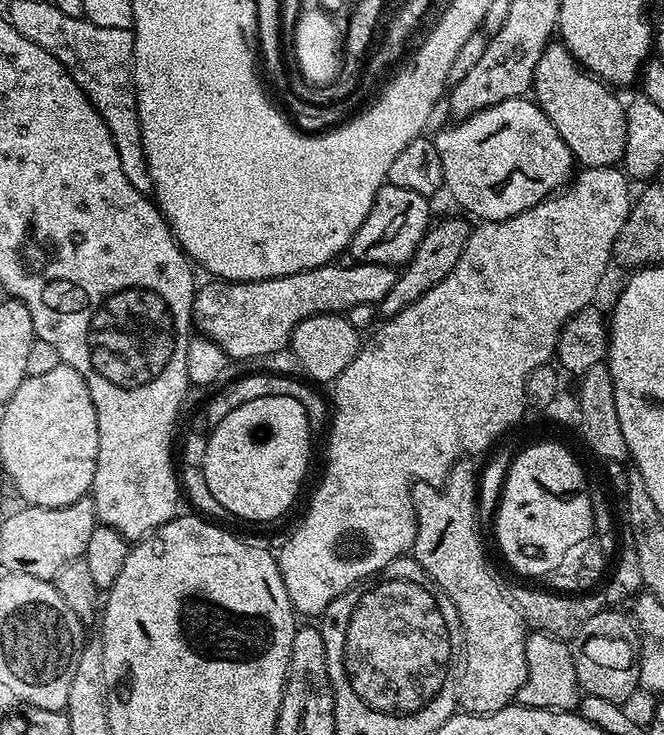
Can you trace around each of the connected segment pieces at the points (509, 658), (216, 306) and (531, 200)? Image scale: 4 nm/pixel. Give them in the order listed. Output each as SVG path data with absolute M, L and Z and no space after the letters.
M472 458L458 460L439 486L425 480L411 485L410 495L416 510L416 541L410 552L418 566L422 566L430 579L448 595L450 602L454 602L462 622L464 655L458 676L459 707L465 712L493 712L513 703L522 682L526 682L526 625L512 603L509 589L504 589L499 578L492 573L484 544L480 541L480 524L476 521L476 483L480 480L480 468L474 461Z
M333 262L282 278L241 284L216 278L208 282L212 284L201 283L197 287L196 297L192 303L192 323L195 331L208 340L213 340L228 355L229 360L262 358L262 354L274 354L278 350L289 347L298 322L306 318L321 316L327 312L346 314L354 306L379 305L380 301L386 298L386 294L390 294L397 275L397 269L387 264L358 262L354 266L346 266L343 262Z
M535 99L503 100L452 123L456 124L442 129L434 136L438 158L442 158L444 188L456 199L457 206L465 208L469 217L477 216L477 221L505 220L514 214L522 214L522 210L534 207L557 190L563 189L573 175L572 152L566 142L562 142L562 134L558 134L554 122L546 118Z

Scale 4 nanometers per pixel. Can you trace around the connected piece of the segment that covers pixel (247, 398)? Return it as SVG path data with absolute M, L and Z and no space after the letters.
M256 372L253 376L243 376L237 380L229 379L228 382L232 385L232 388L227 386L226 383L224 385L228 392L224 392L221 387L217 387L215 391L207 397L207 401L212 403L212 408L204 404L200 412L201 424L194 425L184 436L182 460L192 460L189 465L190 467L203 465L204 459L206 458L208 433L216 429L218 422L222 422L222 418L226 418L226 414L230 414L230 410L238 410L238 406L242 406L242 402L254 402L254 398L262 398L263 396L285 396L286 398L294 398L294 402L302 402L302 406L308 415L308 424L311 426L313 433L320 434L320 431L323 433L326 425L329 423L329 401L325 399L325 397L323 400L323 398L312 389L315 387L303 379L295 376L277 376L270 372Z

